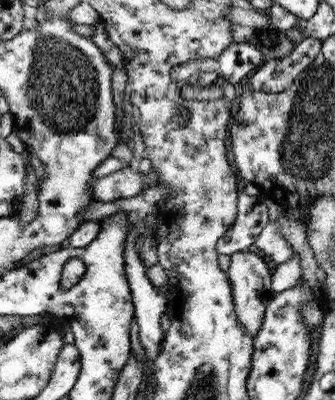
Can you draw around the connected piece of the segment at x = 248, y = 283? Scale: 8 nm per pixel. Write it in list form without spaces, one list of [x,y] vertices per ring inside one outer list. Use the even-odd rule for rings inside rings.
[[[254,248],[231,254],[229,258],[230,263],[228,264],[227,272],[233,288],[235,309],[237,310],[239,321],[245,326],[245,331],[254,338],[258,329],[262,326],[266,305],[274,295],[270,289],[270,270],[262,255]]]

